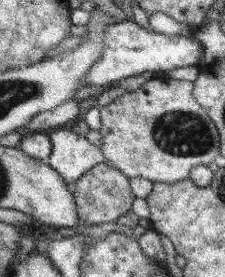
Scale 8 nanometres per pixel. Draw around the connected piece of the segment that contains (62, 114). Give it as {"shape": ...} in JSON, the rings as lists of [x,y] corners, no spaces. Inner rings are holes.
{"shape":[[[70,100],[66,103],[61,103],[48,111],[41,111],[33,115],[28,123],[24,127],[20,127],[19,131],[24,136],[28,134],[34,134],[40,131],[40,129],[49,129],[54,126],[62,126],[70,119],[74,119],[79,110],[76,100]]]}

